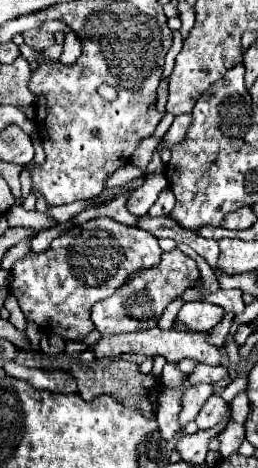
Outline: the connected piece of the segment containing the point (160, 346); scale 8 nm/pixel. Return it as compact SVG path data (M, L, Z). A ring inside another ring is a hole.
M160 327L148 329L148 331L140 331L140 333L116 333L114 337L100 337L100 341L90 347L90 351L94 351L94 357L122 357L126 353L140 353L140 355L148 355L148 357L156 357L156 355L164 355L168 361L182 361L186 357L196 359L200 363L208 363L208 365L218 365L220 361L220 351L218 347L210 345L204 339L204 333L182 333L182 331L162 331Z

